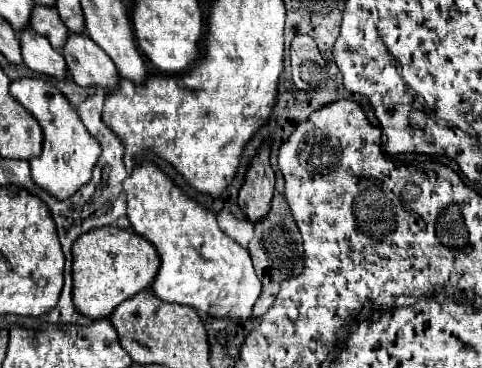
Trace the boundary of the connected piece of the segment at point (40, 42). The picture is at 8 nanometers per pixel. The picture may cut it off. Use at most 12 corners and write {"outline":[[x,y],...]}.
{"outline":[[33,29],[19,33],[25,65],[55,79],[67,77],[61,51]]}

